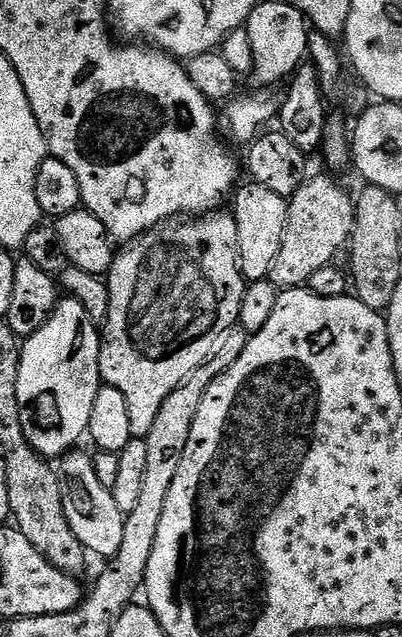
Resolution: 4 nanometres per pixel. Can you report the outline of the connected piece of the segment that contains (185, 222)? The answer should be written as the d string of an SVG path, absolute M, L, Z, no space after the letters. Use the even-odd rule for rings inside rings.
M220 209L218 211L212 211L205 215L200 215L198 217L191 218L176 218L174 221L161 221L153 229L149 229L143 235L138 235L137 238L132 239L130 243L126 244L116 254L111 270L107 272L106 276L107 288L109 289L109 317L107 322L102 324L101 327L101 342L99 345L99 378L104 384L113 389L118 389L121 394L125 397L125 402L129 404L129 429L131 430L132 436L136 439L146 439L149 429L153 429L153 421L157 418L157 412L161 409L161 405L165 401L165 397L169 397L169 393L173 393L173 389L180 387L183 382L191 376L191 374L196 371L201 365L205 365L205 361L211 357L214 353L216 347L219 346L221 337L224 333L228 331L231 327L236 326L239 321L239 314L241 313L241 301L243 300L243 294L248 285L248 280L244 279L241 269L239 268L239 246L237 245L237 221L235 220L234 214L230 210Z

